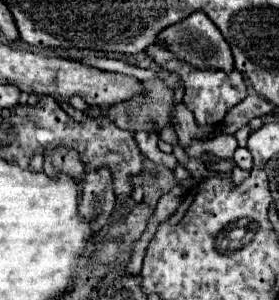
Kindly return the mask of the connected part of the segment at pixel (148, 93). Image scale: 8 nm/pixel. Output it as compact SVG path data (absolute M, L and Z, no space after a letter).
M159 78L145 80L143 92L115 106L87 106L83 112L93 118L109 118L123 130L145 130L159 132L163 126L171 124L173 90L165 86Z

